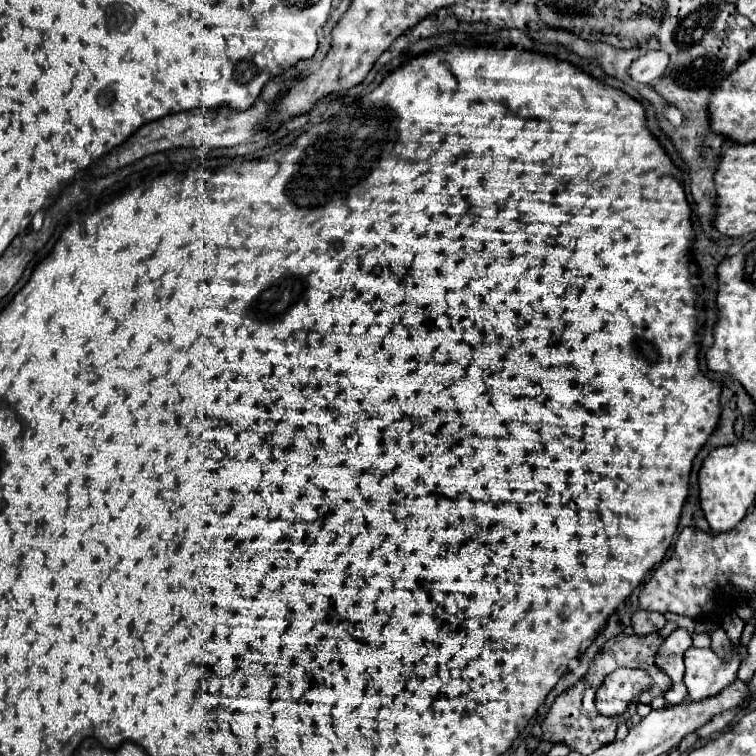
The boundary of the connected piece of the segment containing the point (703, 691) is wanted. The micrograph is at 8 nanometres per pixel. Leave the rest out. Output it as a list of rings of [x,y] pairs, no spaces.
[[[690,646],[684,654],[684,664],[684,684],[688,686],[688,698],[692,702],[702,702],[720,694],[736,680],[740,658],[736,654],[732,660],[722,660],[710,648]]]

